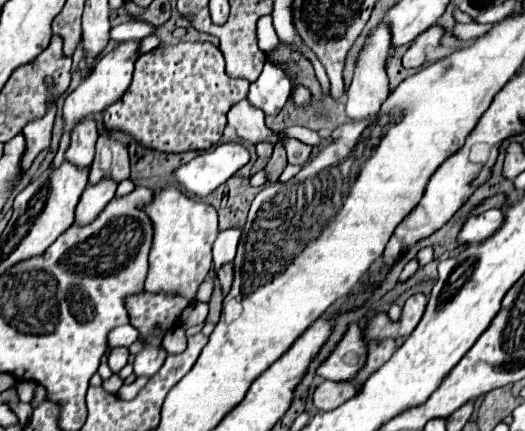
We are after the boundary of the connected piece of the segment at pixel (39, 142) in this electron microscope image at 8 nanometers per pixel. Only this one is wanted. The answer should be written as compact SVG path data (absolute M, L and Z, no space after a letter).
M48 100L48 112L24 126L24 130L22 130L26 136L26 156L24 156L26 166L24 168L28 168L32 164L32 160L38 156L38 152L42 152L50 146L54 114L56 114L56 104L54 104L54 100Z

